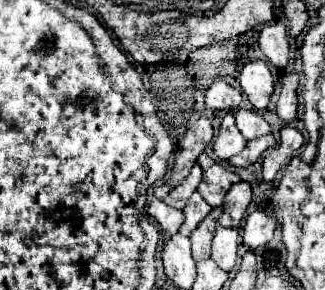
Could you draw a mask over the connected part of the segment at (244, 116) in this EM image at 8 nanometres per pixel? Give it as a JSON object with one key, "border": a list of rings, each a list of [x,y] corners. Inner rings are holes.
{"border":[[[236,109],[236,111],[234,111],[234,117],[236,117],[236,125],[238,125],[240,133],[242,133],[248,141],[258,139],[258,137],[270,133],[268,121],[266,121],[260,113],[256,113],[256,111],[252,111],[252,109]]]}

